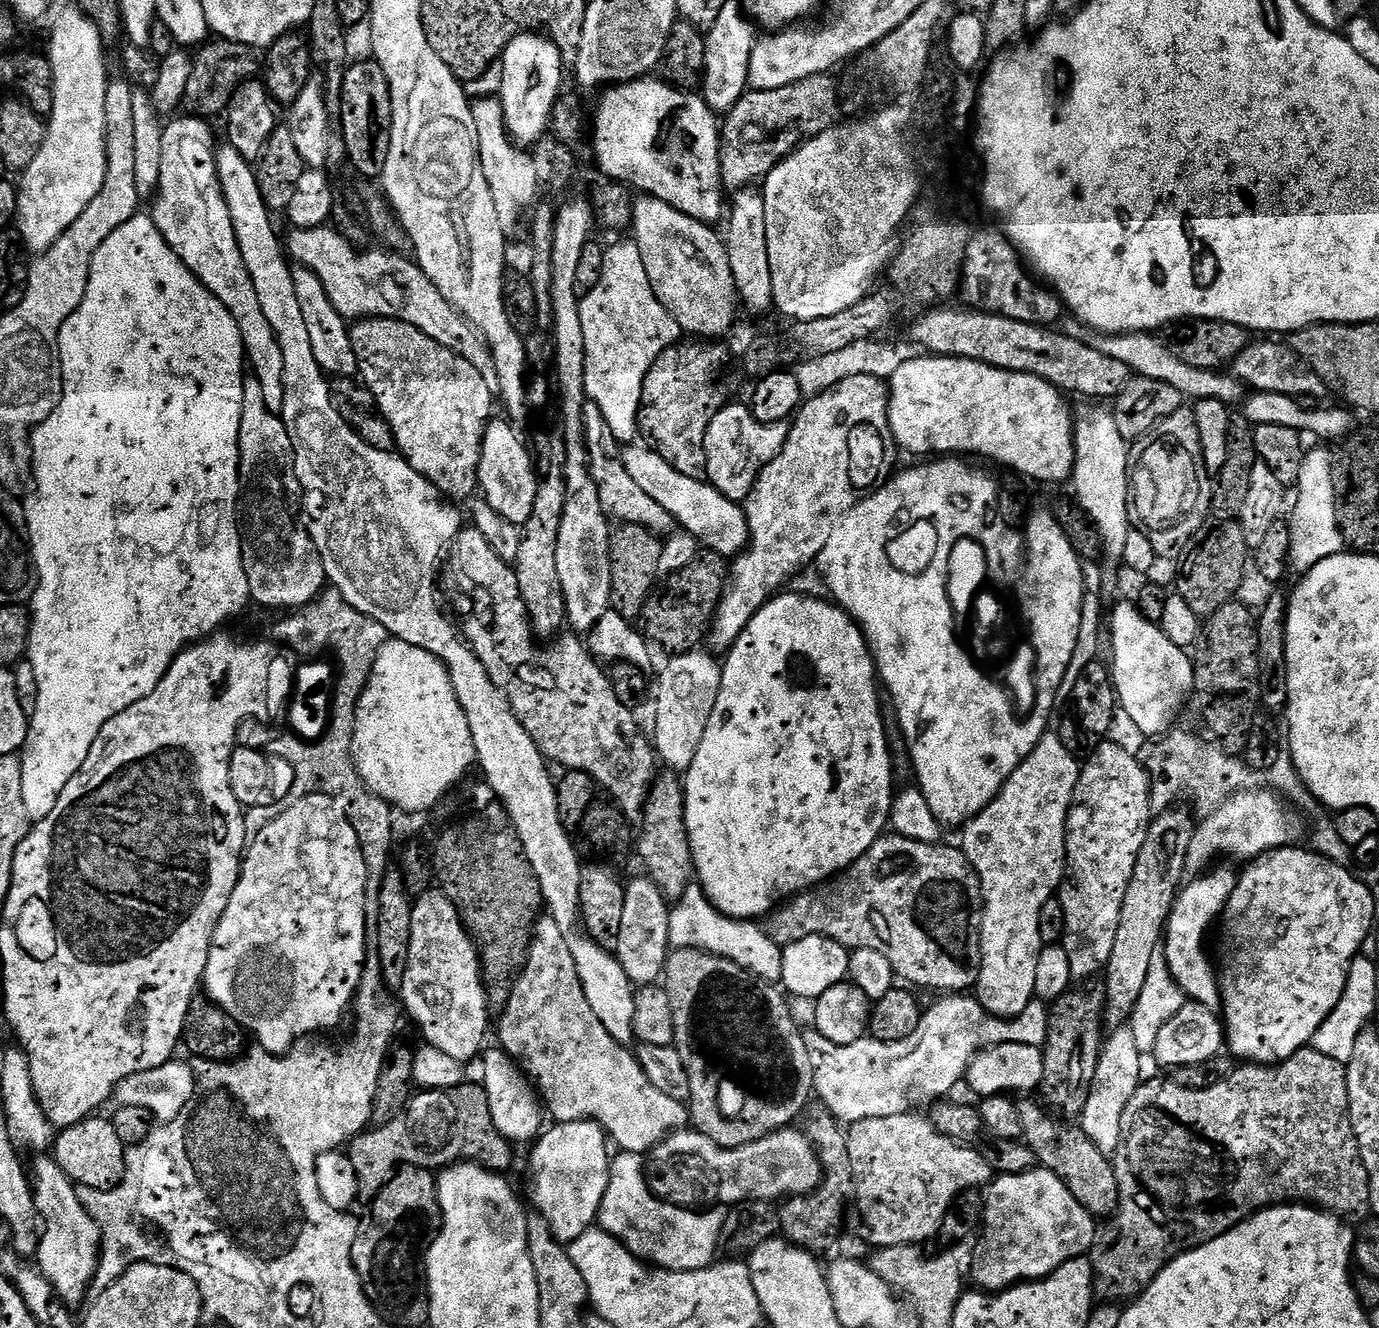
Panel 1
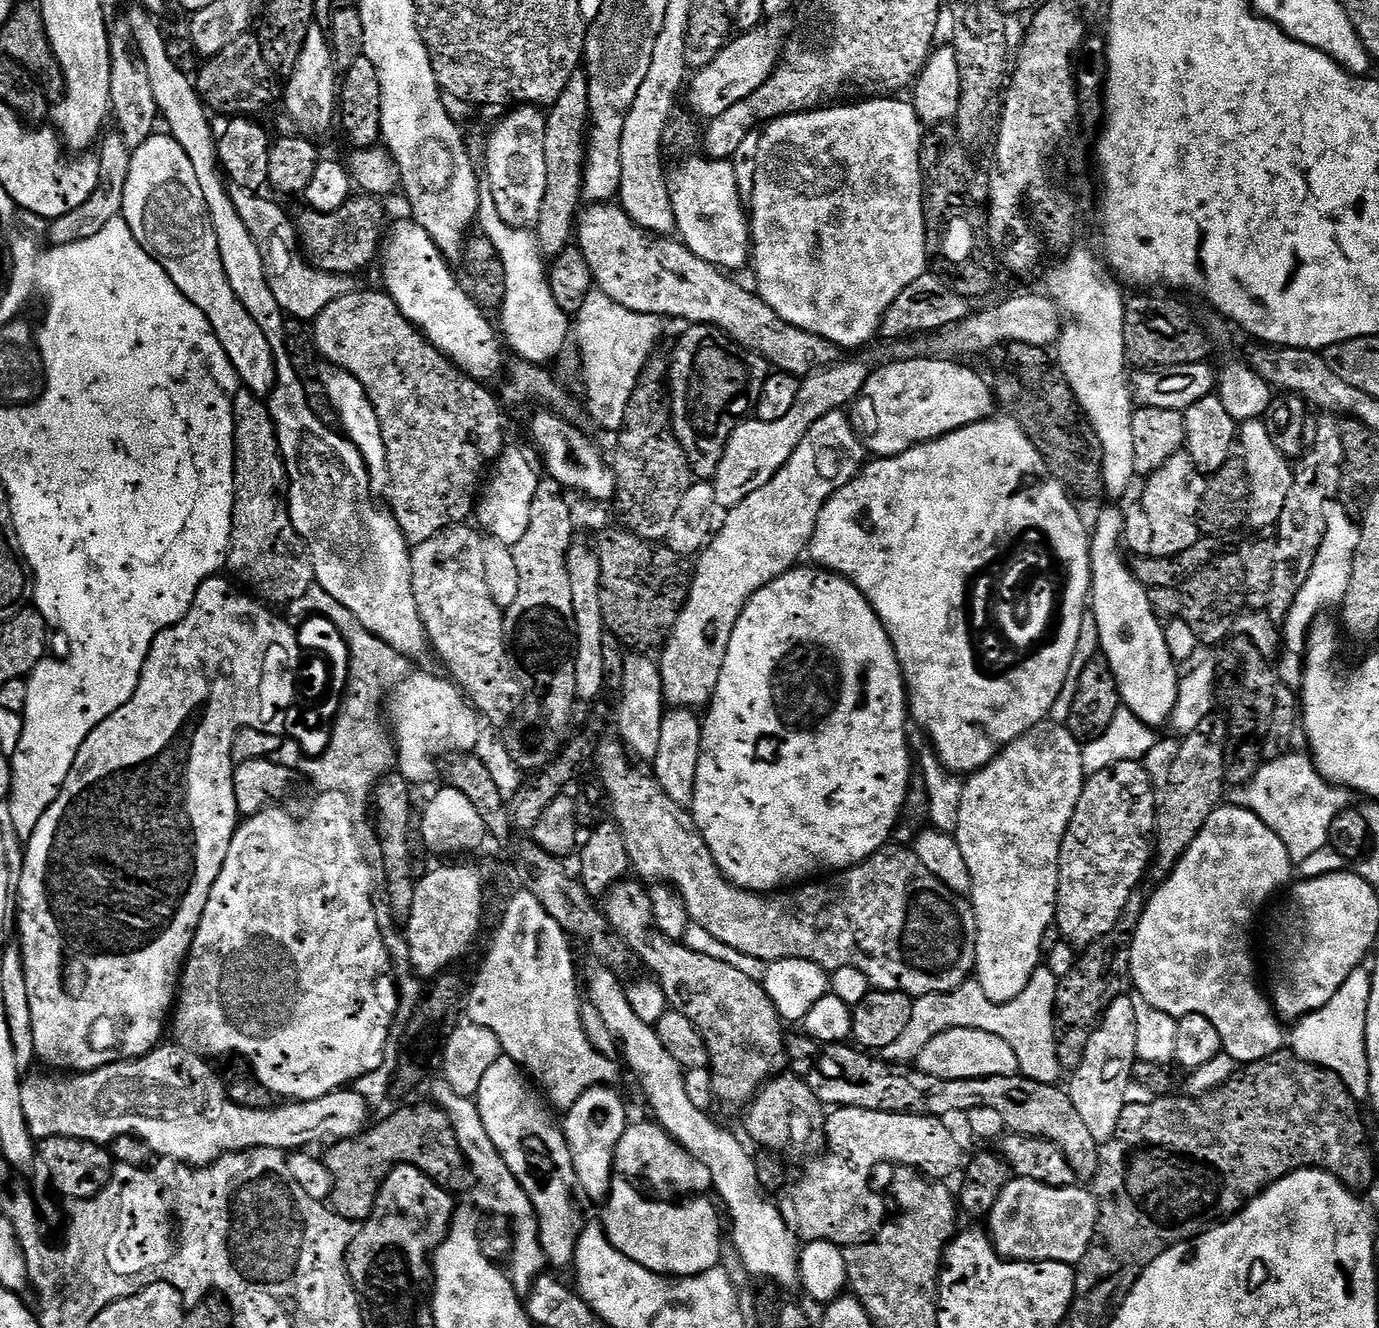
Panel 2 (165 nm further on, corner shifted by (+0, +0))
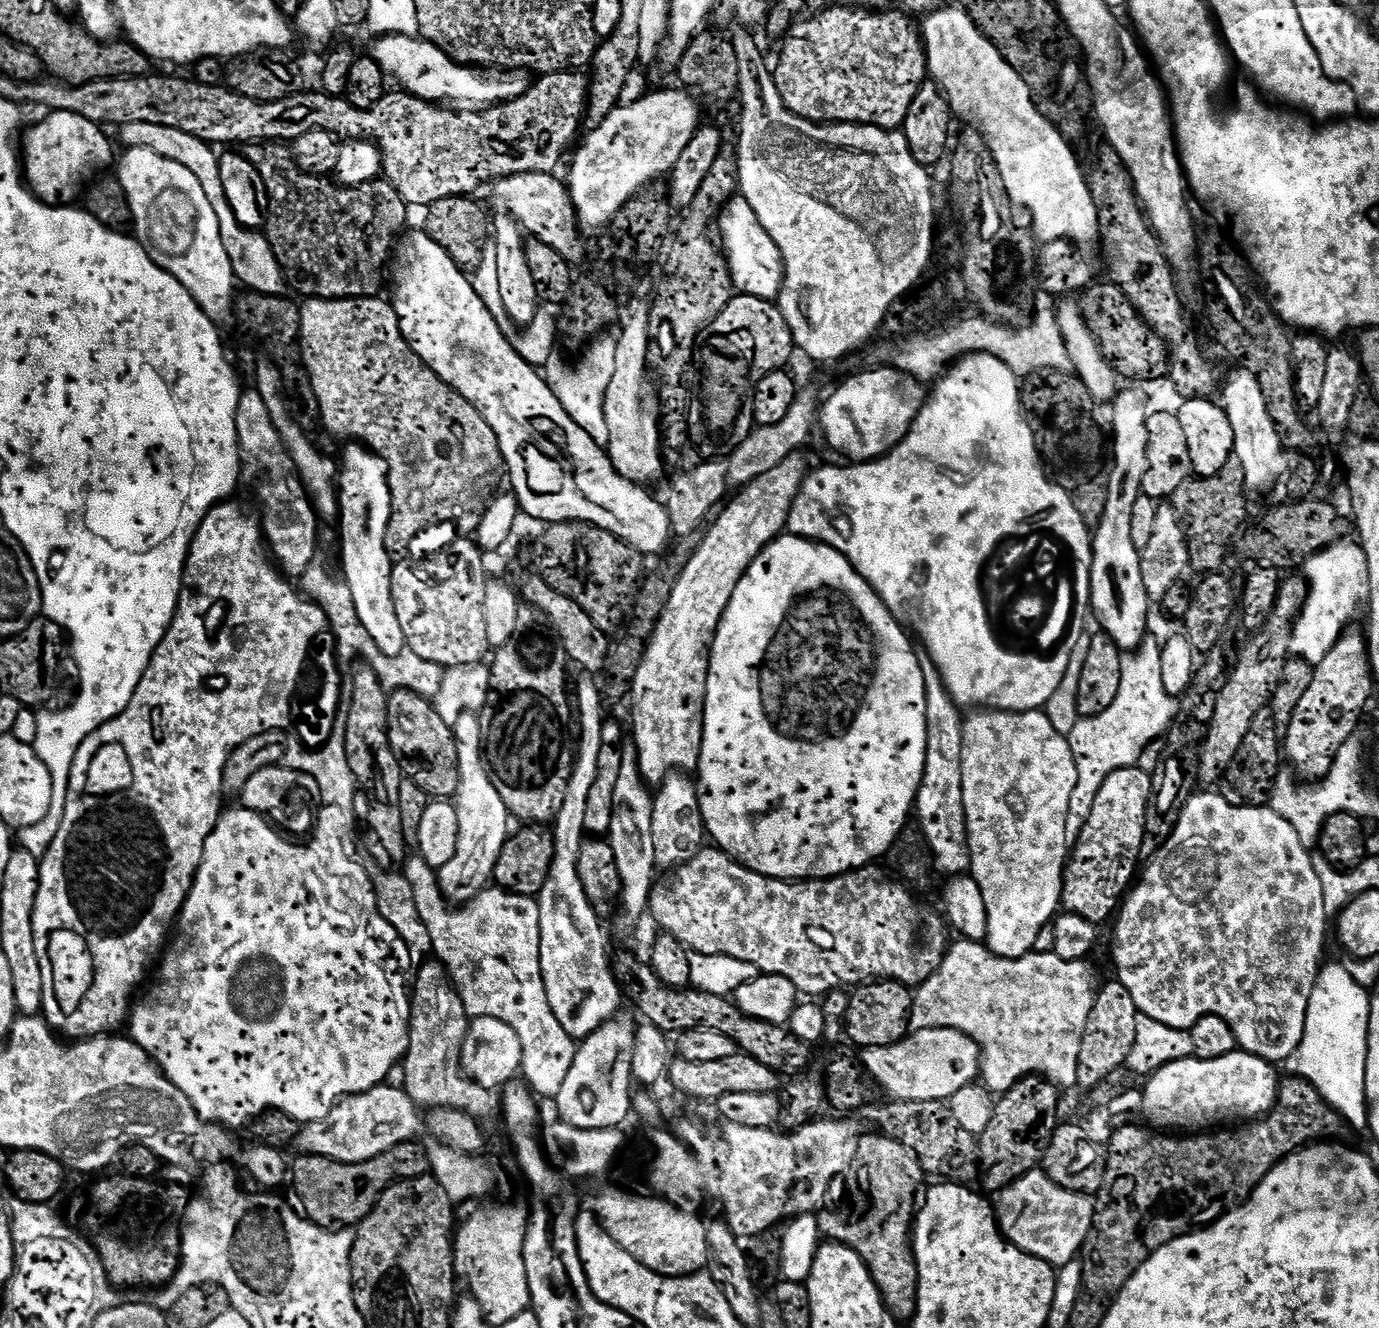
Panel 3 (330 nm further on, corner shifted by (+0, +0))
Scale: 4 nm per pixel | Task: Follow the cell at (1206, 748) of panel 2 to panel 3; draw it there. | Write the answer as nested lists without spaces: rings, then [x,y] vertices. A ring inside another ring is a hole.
[[[1300,574],[1289,576],[1292,577],[1289,580],[1287,577],[1280,585],[1274,610],[1270,610],[1270,618],[1259,631],[1251,635],[1252,641],[1244,649],[1239,649],[1238,659],[1231,665],[1228,680],[1222,690],[1216,693],[1214,718],[1208,724],[1204,745],[1200,748],[1200,780],[1208,783],[1205,785],[1216,786],[1223,781],[1230,762],[1234,762],[1234,754],[1238,754],[1250,730],[1250,722],[1254,722],[1258,710],[1271,705],[1274,690],[1282,678],[1282,666],[1286,666],[1292,656],[1292,625],[1304,608],[1308,582]]]

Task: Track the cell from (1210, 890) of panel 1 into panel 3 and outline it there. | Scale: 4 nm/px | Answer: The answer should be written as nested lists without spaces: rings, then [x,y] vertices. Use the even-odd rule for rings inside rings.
[[[1197,791],[1188,799],[1178,818],[1178,826],[1174,826],[1174,834],[1170,834],[1170,838],[1160,845],[1157,852],[1151,853],[1149,860],[1152,861],[1149,862],[1144,877],[1142,872],[1131,891],[1123,897],[1114,920],[1116,933],[1112,936],[1112,960],[1116,963],[1114,976],[1122,986],[1126,986],[1126,990],[1130,990],[1130,998],[1134,998],[1134,1006],[1139,1015],[1154,1018],[1164,1026],[1185,1030],[1191,1030],[1203,1016],[1217,1016],[1226,1021],[1230,1030],[1234,1030],[1234,1038],[1243,1051],[1269,1062],[1285,1062],[1302,1042],[1310,994],[1314,991],[1315,980],[1325,959],[1324,939],[1330,936],[1330,917],[1326,912],[1321,879],[1314,870],[1313,853],[1309,845],[1298,838],[1294,826],[1290,826],[1290,822],[1286,822],[1286,818],[1279,816],[1273,808],[1234,806],[1219,791],[1204,791],[1208,792]]]

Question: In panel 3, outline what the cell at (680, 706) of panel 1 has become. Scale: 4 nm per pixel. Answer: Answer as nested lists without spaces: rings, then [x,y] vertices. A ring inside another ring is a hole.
[[[677,770],[671,772],[654,792],[652,802],[652,817],[654,818],[654,854],[657,865],[661,869],[675,870],[706,844],[704,819],[696,793],[696,781],[691,775]]]

